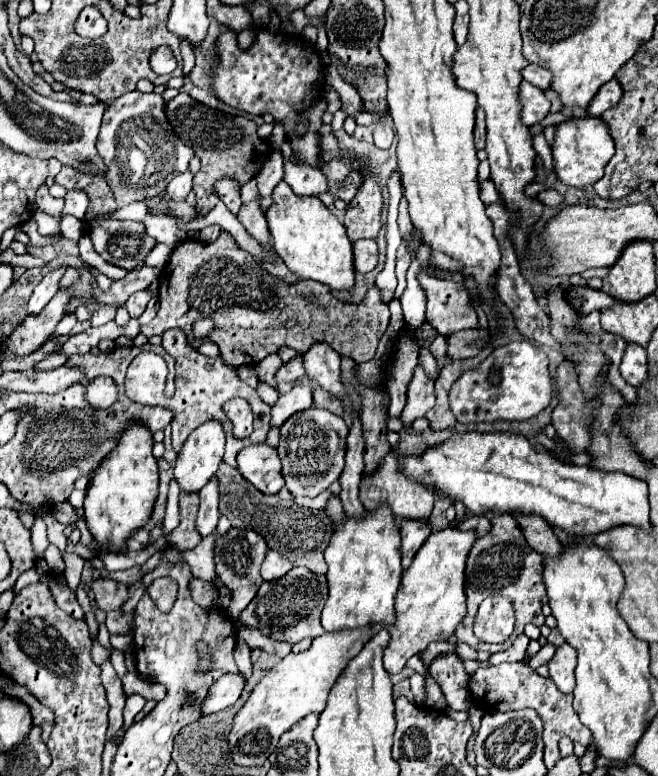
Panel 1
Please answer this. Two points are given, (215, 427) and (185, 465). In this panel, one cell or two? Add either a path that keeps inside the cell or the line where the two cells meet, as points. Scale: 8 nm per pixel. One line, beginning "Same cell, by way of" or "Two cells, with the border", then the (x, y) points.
Same cell, by way of (208, 449)

